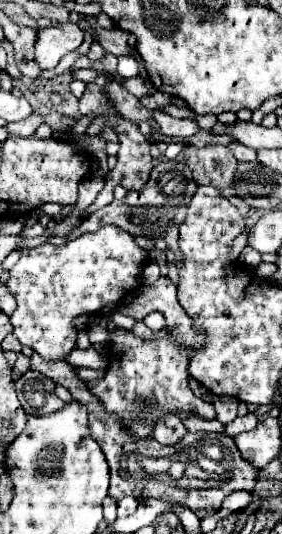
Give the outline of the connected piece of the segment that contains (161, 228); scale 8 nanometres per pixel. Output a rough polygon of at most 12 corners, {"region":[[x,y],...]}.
{"region":[[167,160],[159,178],[89,214],[74,240],[115,224],[161,236],[175,252],[177,228],[197,184],[185,162]]}

